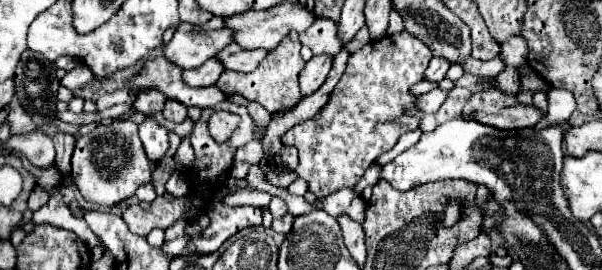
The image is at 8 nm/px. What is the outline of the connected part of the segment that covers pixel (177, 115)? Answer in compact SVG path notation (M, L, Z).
M167 100L163 116L171 122L183 122L187 118L187 106L183 106L179 100Z

